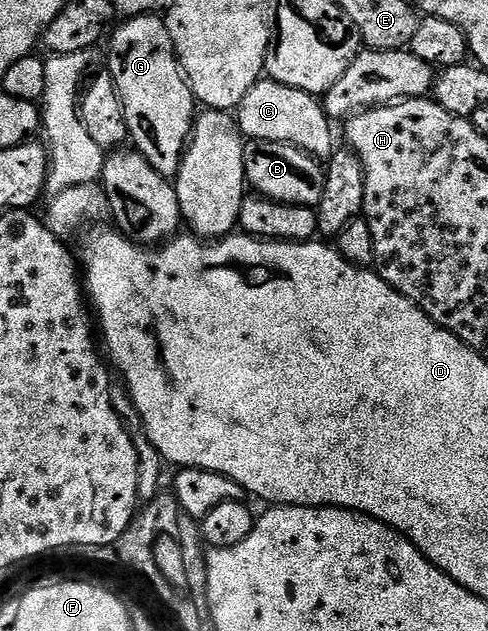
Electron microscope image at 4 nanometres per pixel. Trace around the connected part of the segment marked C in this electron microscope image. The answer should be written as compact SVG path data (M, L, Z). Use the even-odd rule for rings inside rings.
M272 80L256 82L251 92L243 96L235 117L246 139L254 142L286 142L298 146L318 160L327 160L333 155L334 123L326 114L324 105L314 95L299 88L284 86Z

